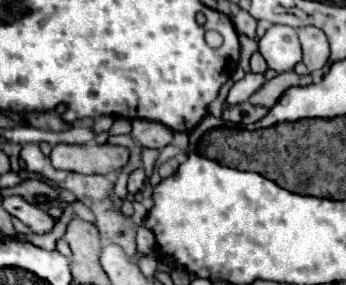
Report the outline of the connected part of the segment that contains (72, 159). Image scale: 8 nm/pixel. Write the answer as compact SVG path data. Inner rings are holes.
M55 145L51 155L55 169L83 173L83 175L107 175L119 171L129 161L129 151L117 145Z

